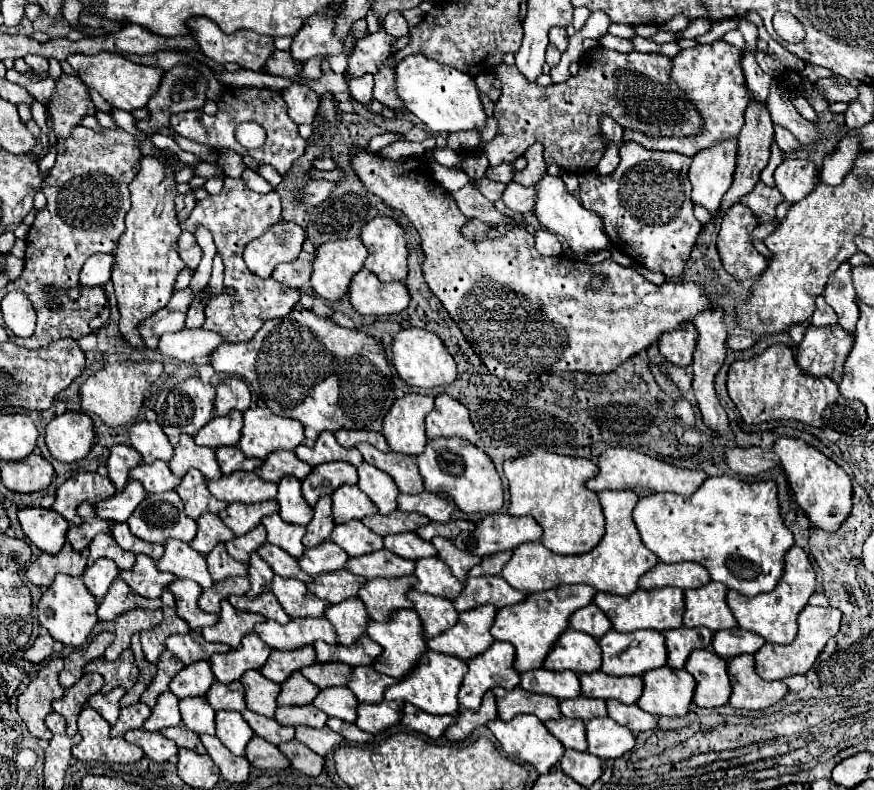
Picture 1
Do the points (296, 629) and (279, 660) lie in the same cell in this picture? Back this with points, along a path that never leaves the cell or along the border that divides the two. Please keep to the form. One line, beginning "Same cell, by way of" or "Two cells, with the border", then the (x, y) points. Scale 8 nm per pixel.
Two cells, with the border (273, 650), (277, 649), (280, 651), (291, 651), (294, 649), (301, 649), (302, 647), (314, 646)

